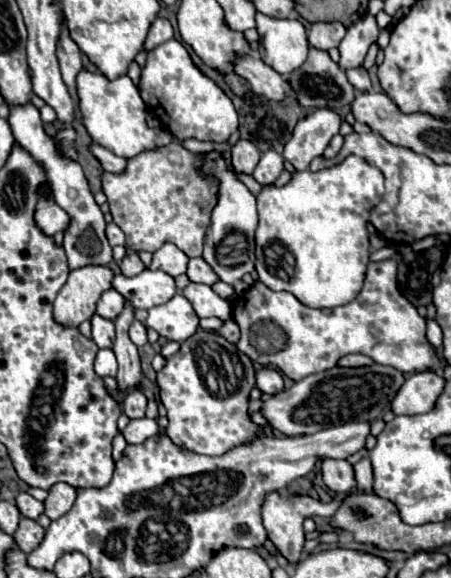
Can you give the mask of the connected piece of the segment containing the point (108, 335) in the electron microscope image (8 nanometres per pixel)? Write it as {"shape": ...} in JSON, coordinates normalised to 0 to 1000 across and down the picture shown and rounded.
{"shape":[[[204,545],[204,590],[217,600],[248,600],[253,590],[253,559],[226,545]]]}

